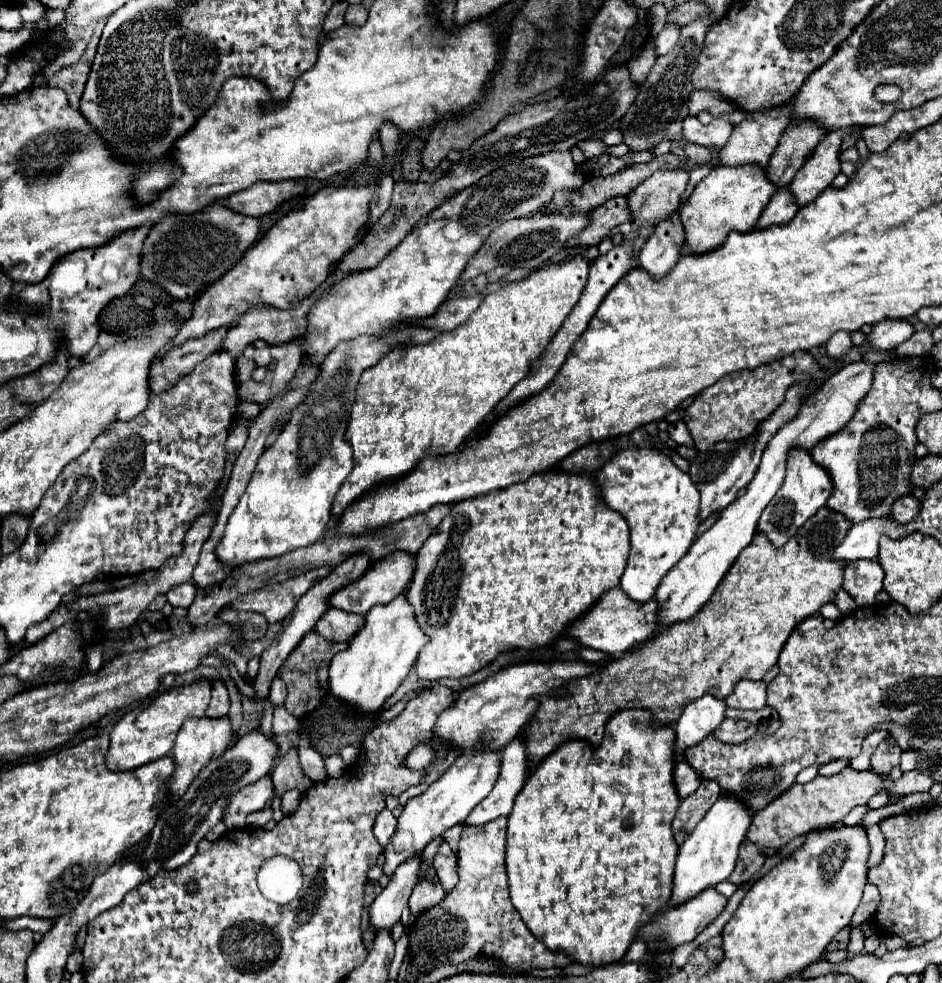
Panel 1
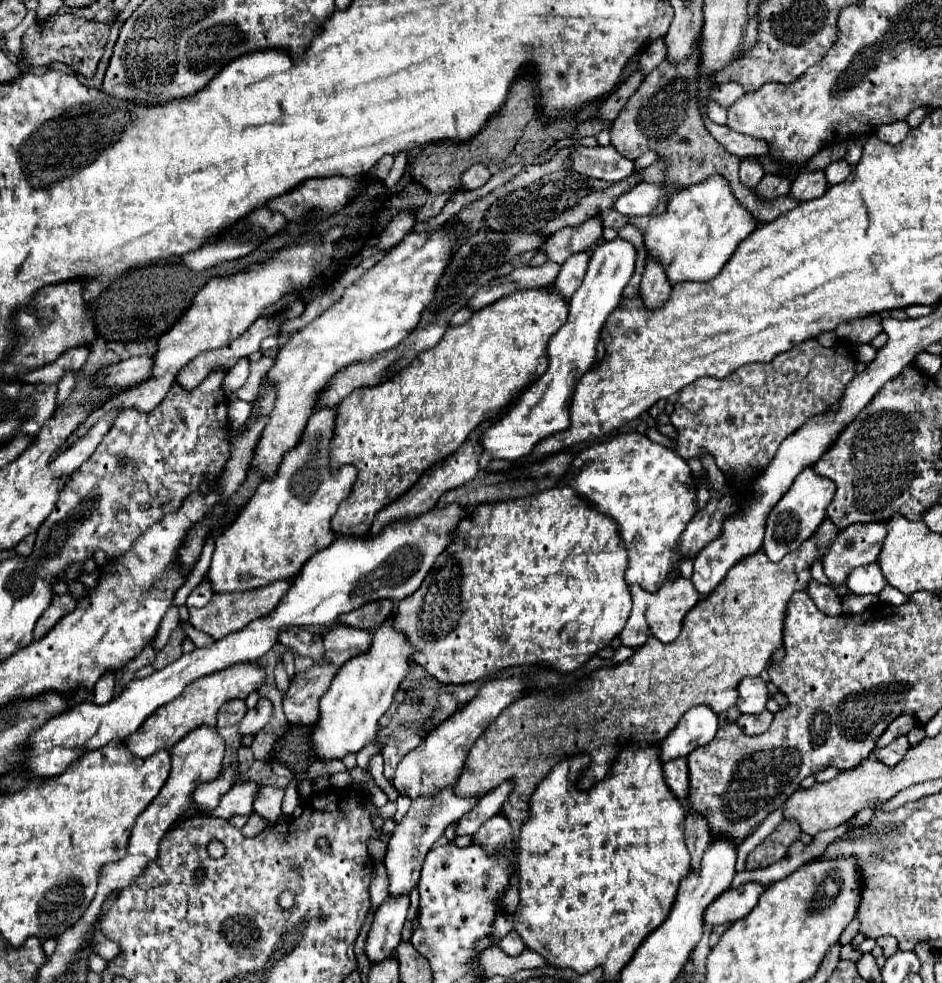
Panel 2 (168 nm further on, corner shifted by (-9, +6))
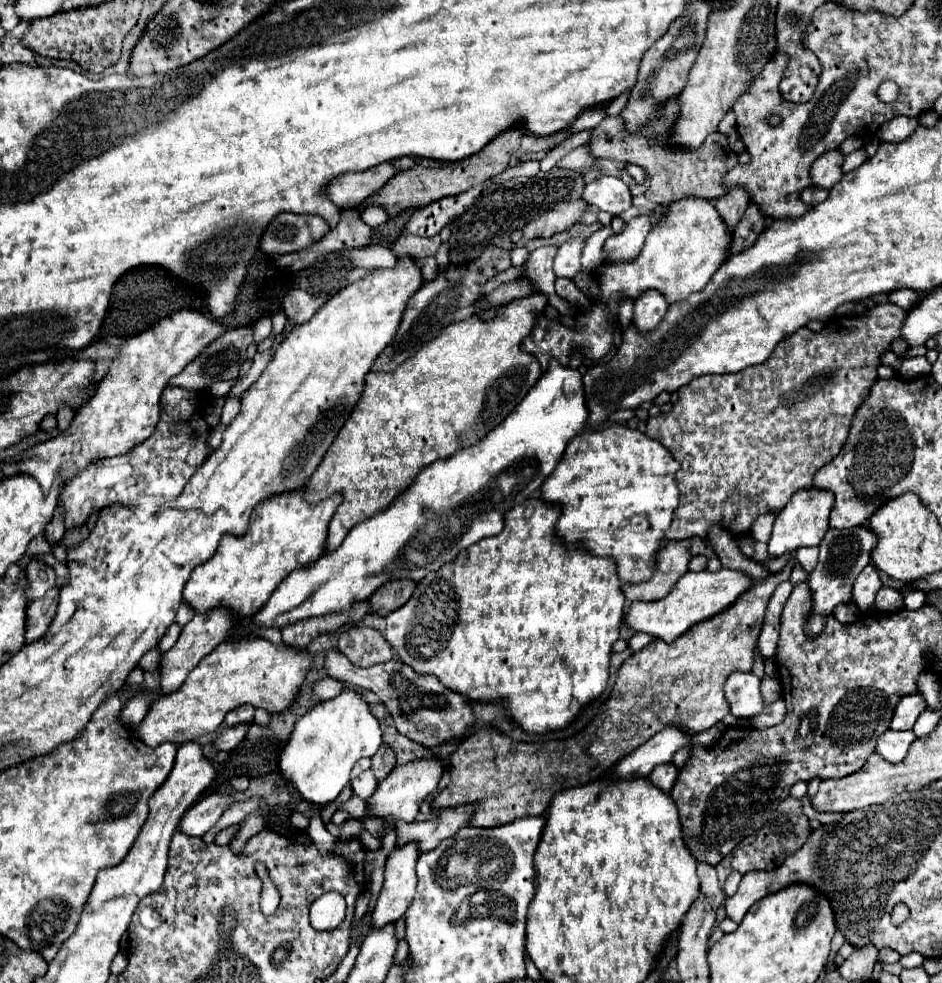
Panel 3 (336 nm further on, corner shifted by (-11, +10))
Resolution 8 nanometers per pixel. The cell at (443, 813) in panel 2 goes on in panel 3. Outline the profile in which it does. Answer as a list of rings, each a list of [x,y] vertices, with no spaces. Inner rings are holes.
[[[408,844],[394,848],[386,860],[386,880],[372,912],[372,928],[380,930],[388,924],[396,924],[408,910],[416,890],[416,862],[418,846]]]

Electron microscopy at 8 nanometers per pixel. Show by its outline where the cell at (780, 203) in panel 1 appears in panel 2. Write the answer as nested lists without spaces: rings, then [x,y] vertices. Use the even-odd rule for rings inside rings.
[[[804,172],[794,178],[788,196],[798,202],[806,202],[822,196],[826,190],[828,190],[828,184],[824,178],[824,172]]]

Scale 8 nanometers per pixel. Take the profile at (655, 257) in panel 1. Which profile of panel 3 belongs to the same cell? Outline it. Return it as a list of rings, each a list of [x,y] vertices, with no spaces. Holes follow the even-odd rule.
[[[648,290],[648,294],[642,294],[636,302],[634,302],[634,326],[638,326],[640,332],[648,332],[654,330],[660,320],[666,314],[668,304],[664,302],[664,298],[660,298],[660,294],[656,294],[656,290]]]

